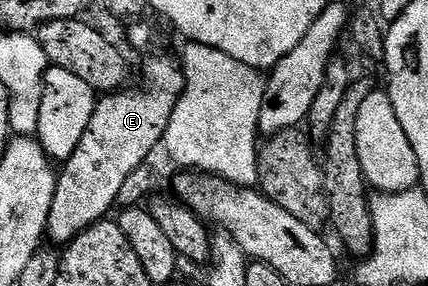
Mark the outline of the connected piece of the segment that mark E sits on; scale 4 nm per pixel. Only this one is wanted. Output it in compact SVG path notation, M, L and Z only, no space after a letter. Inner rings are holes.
M149 58L145 62L145 86L138 90L122 88L116 92L106 93L98 97L97 106L89 115L87 132L83 132L83 140L79 140L79 148L71 152L71 156L60 167L57 175L57 187L51 204L51 212L47 216L48 241L68 244L77 235L82 234L89 226L106 217L109 209L117 206L117 196L123 180L135 172L135 168L146 165L150 160L149 153L162 145L167 124L171 120L177 101L181 99L181 93L185 87L185 72L173 58Z

